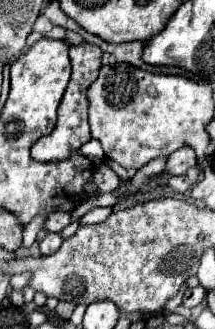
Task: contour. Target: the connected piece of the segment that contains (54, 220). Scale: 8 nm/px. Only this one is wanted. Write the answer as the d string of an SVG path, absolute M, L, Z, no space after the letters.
M54 211L54 213L50 213L48 217L46 217L46 223L44 223L44 227L48 229L48 231L54 231L54 233L60 233L68 223L70 223L70 213L68 211Z

